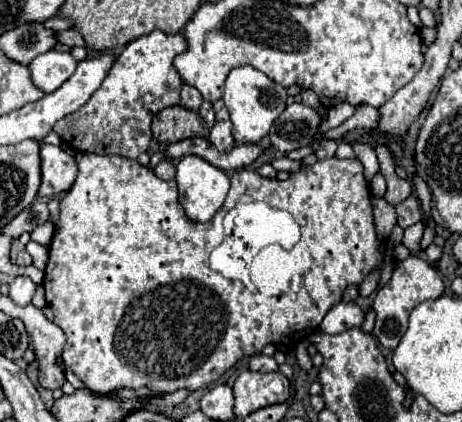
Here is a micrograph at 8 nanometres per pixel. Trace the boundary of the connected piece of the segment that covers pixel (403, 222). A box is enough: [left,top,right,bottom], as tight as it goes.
[396,196,422,228]

